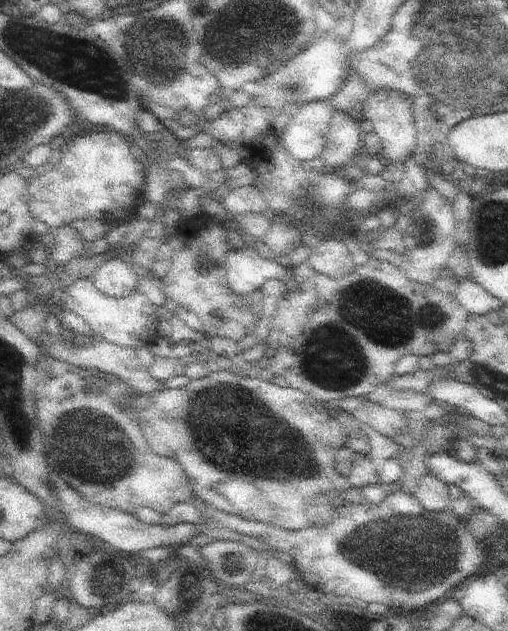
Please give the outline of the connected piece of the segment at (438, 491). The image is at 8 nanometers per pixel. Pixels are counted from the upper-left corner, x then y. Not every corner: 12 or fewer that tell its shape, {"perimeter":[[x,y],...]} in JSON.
{"perimeter":[[429,472],[414,496],[431,512],[450,508],[447,483]]}

